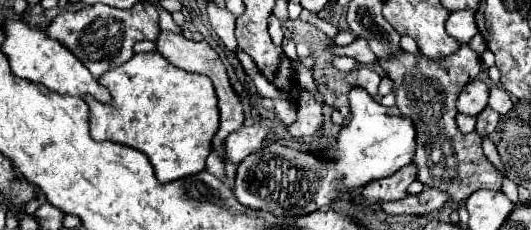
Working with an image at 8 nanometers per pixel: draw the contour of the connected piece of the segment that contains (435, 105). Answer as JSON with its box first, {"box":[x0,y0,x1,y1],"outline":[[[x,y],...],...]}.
{"box":[379,44,503,204],"outline":[[[461,44],[459,50],[447,58],[431,60],[423,54],[403,52],[399,58],[391,58],[391,62],[379,62],[385,74],[393,82],[395,104],[399,112],[415,122],[417,132],[417,148],[415,148],[415,166],[419,166],[419,174],[415,180],[429,188],[437,188],[449,194],[449,202],[461,204],[469,194],[479,188],[501,190],[503,176],[499,170],[485,158],[481,150],[481,136],[477,134],[459,134],[455,124],[455,100],[463,86],[471,82],[481,70],[481,58],[469,46]]]}

